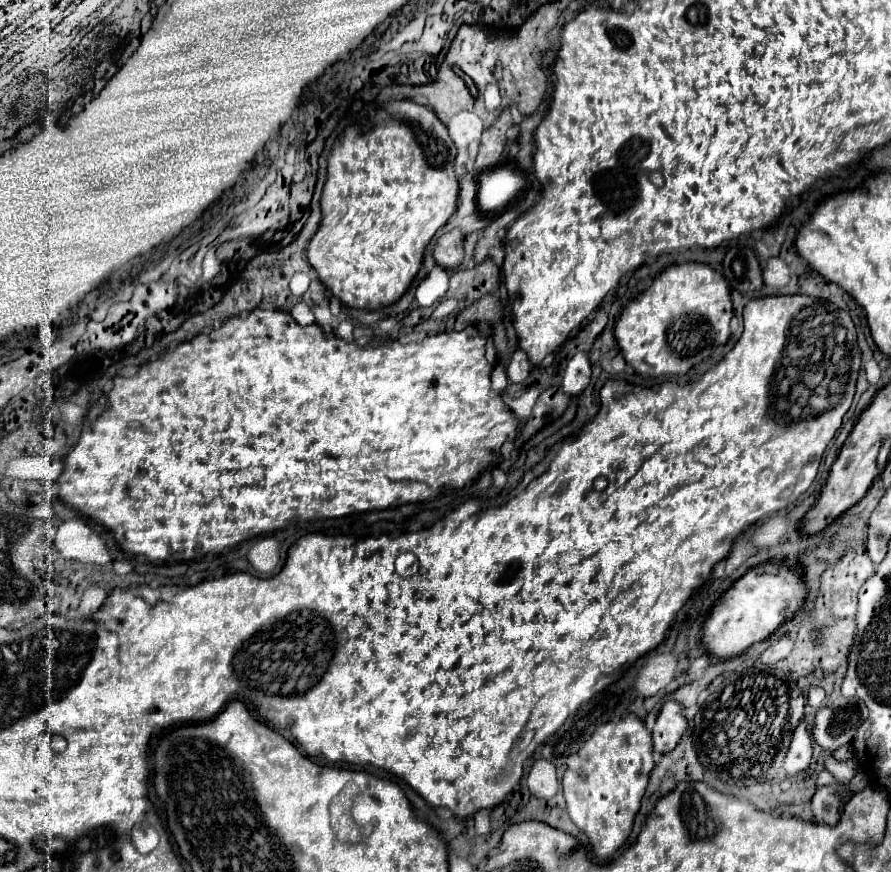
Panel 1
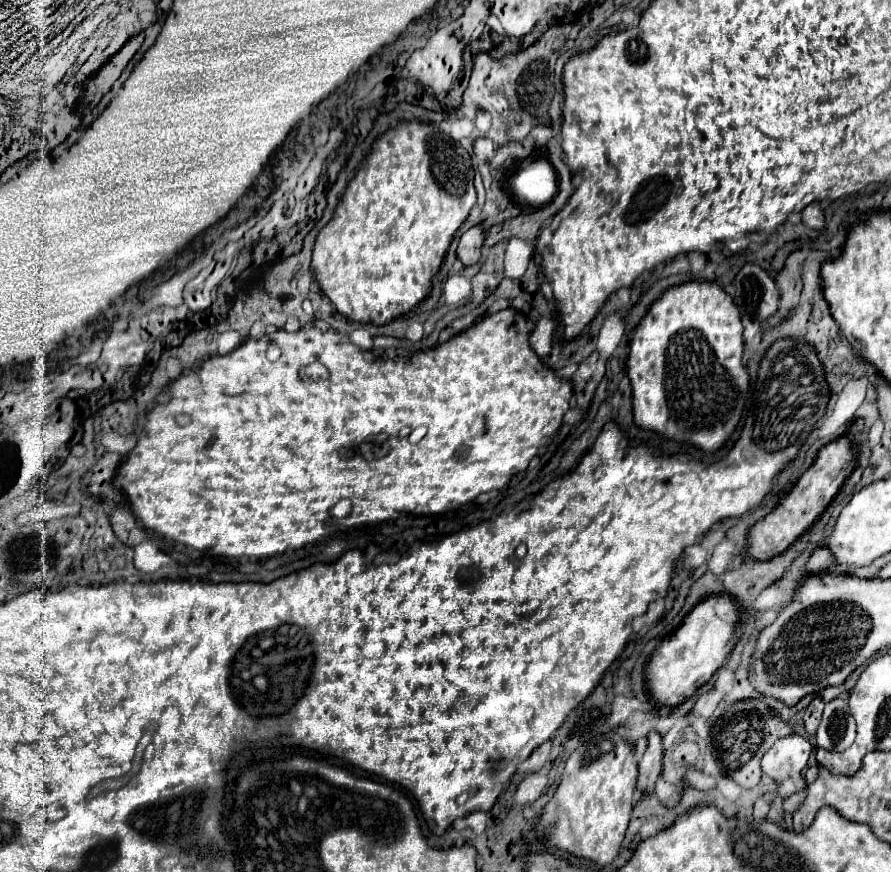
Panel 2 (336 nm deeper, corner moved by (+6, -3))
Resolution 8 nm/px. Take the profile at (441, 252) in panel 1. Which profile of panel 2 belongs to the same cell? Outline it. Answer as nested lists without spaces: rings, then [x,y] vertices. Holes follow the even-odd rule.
[[[474,226],[468,232],[462,234],[460,244],[458,244],[458,260],[464,262],[464,266],[472,266],[480,260],[480,248],[484,244],[484,230],[482,226]]]

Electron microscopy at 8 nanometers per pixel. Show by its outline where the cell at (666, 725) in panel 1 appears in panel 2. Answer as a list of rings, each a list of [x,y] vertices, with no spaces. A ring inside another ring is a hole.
[[[650,732],[648,736],[648,748],[638,764],[638,784],[636,788],[642,794],[652,794],[658,776],[662,774],[662,738],[658,732]]]

